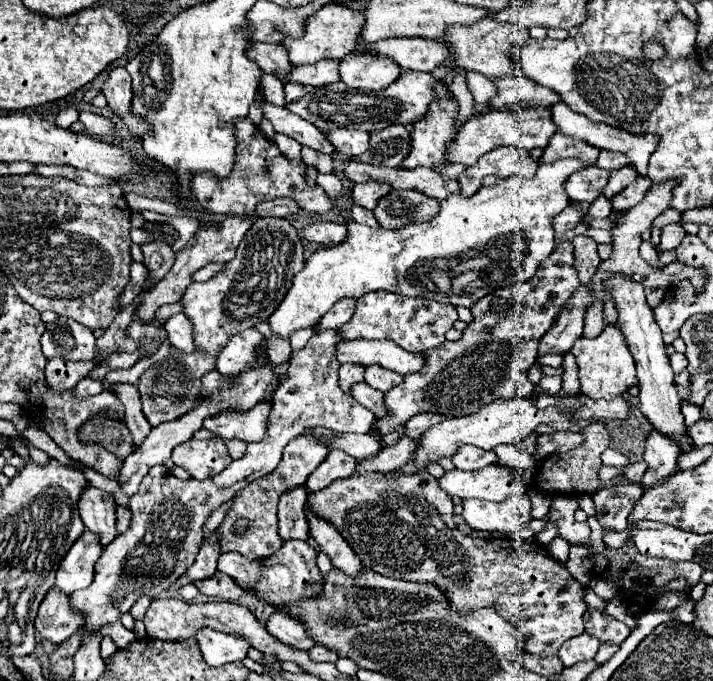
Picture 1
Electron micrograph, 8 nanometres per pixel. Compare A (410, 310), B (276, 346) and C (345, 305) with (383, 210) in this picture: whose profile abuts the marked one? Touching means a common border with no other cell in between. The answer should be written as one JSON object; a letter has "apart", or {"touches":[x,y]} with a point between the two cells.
{"A":"apart","B":"apart","C":"apart"}

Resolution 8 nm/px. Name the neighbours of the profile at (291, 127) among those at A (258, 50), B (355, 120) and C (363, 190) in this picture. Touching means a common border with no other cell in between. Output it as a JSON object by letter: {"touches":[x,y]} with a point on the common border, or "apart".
{"A":"apart","B":{"touches":[305,119]},"C":"apart"}

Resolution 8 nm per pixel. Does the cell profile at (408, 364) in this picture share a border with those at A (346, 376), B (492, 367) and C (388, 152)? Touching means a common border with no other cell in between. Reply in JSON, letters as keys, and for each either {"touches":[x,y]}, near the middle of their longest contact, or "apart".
{"A":{"touches":[354,363]},"B":{"touches":[419,368]},"C":"apart"}

